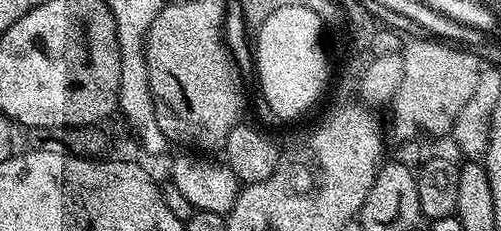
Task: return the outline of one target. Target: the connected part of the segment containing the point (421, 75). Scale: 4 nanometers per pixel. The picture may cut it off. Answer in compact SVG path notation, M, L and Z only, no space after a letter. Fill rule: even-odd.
M434 38L419 39L423 40L415 40L412 44L410 41L402 49L405 74L401 77L401 86L397 86L395 99L389 105L389 111L391 111L389 132L399 140L411 140L419 135L446 137L457 122L457 114L461 114L465 102L469 102L469 97L473 95L473 89L477 87L477 78L481 71L481 63L479 64L474 51L464 50L462 47L452 46Z

